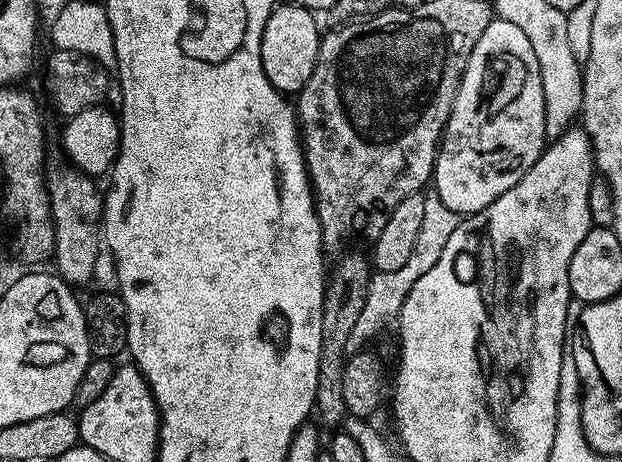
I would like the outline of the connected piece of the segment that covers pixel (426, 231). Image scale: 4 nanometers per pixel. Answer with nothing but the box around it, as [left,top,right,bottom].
[349,192,461,351]

